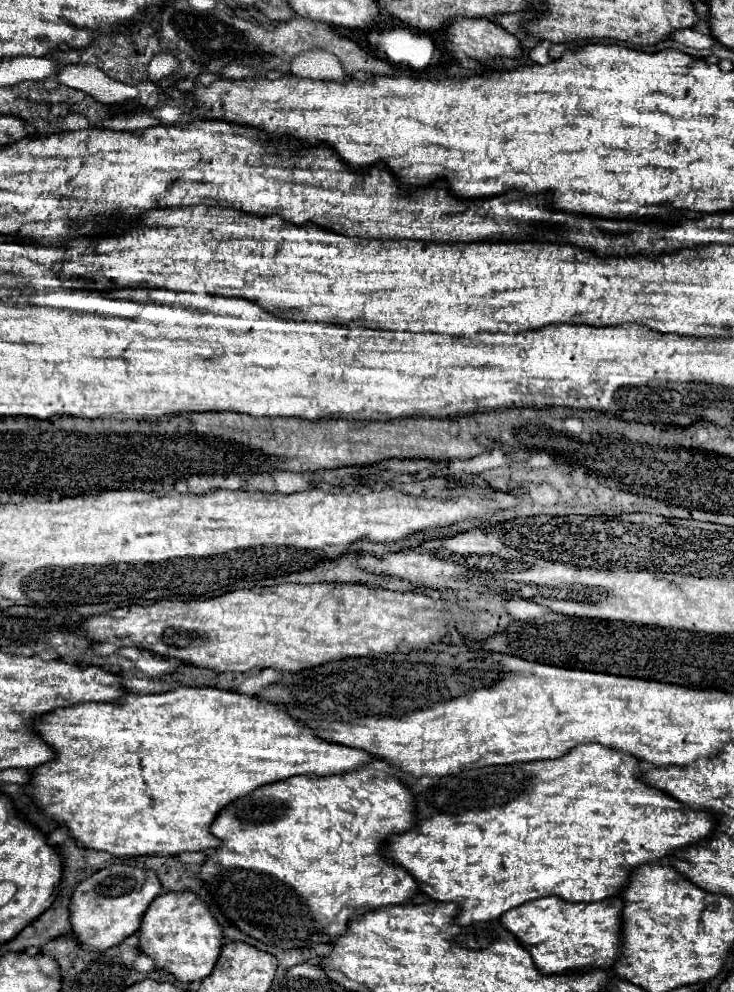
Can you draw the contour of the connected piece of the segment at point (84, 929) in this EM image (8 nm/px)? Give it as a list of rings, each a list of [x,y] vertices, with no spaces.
[[[125,864],[107,866],[75,886],[69,904],[71,932],[77,936],[83,950],[101,952],[113,948],[137,930],[145,910],[161,892],[163,888],[153,870],[141,870]]]

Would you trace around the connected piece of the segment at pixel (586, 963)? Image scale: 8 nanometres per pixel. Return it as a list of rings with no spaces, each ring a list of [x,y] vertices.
[[[557,896],[531,900],[501,916],[501,924],[523,944],[541,974],[571,974],[589,968],[611,968],[621,948],[623,900],[613,896],[603,902],[571,904]]]

